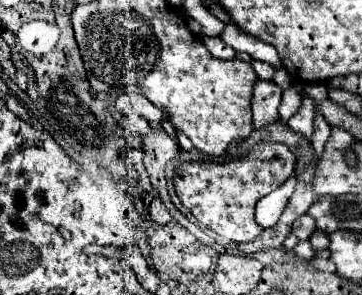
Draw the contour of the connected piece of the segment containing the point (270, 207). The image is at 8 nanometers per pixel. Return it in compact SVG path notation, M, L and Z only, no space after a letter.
M293 171L291 177L279 189L275 189L273 193L269 193L267 197L263 197L257 203L255 221L261 229L269 229L279 221L283 209L287 207L287 201L291 197L291 193L295 191L295 185L297 185L297 171Z

